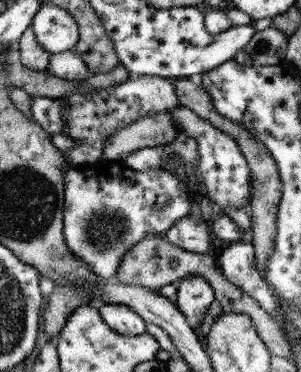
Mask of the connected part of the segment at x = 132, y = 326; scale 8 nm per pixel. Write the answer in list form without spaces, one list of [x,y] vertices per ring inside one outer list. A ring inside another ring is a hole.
[[[104,304],[98,306],[102,320],[114,331],[122,335],[136,336],[147,332],[143,318],[124,304]]]

